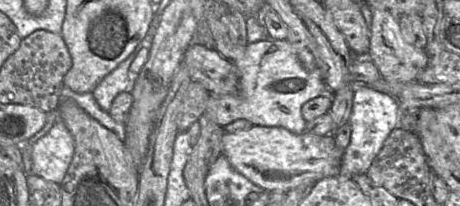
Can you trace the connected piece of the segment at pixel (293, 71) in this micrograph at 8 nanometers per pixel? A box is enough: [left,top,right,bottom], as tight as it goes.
[206,39,330,134]

